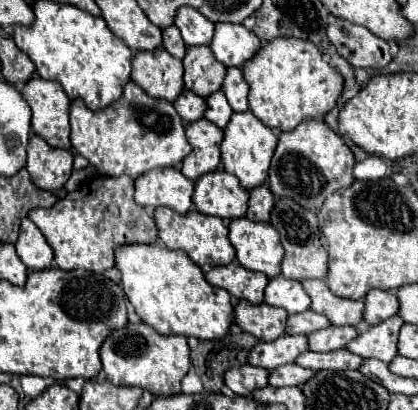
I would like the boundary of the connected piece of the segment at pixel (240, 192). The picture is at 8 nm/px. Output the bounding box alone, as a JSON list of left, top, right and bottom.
[193,169,247,219]

